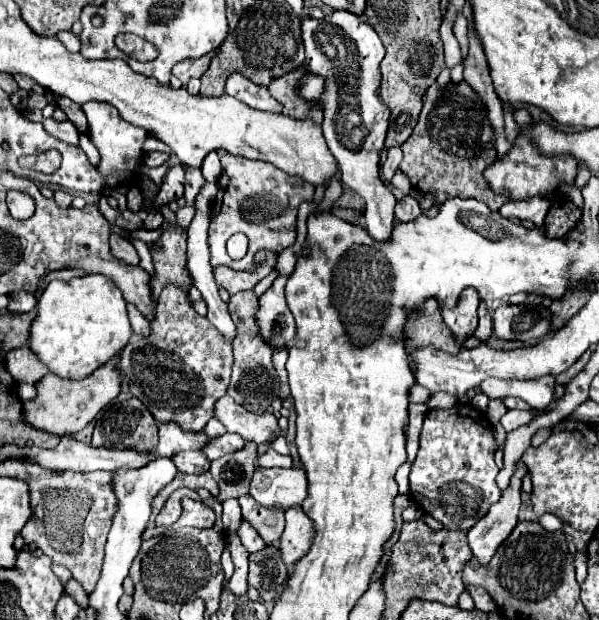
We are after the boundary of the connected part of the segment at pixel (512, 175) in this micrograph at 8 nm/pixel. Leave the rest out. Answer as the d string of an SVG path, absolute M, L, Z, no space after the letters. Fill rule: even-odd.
M519 136L513 144L513 148L495 164L491 164L485 170L485 180L491 184L495 192L509 190L511 198L531 198L531 196L545 196L559 190L561 182L573 182L575 180L578 162L572 156L560 156L548 158L539 152L539 148L531 148L531 142L523 136Z

